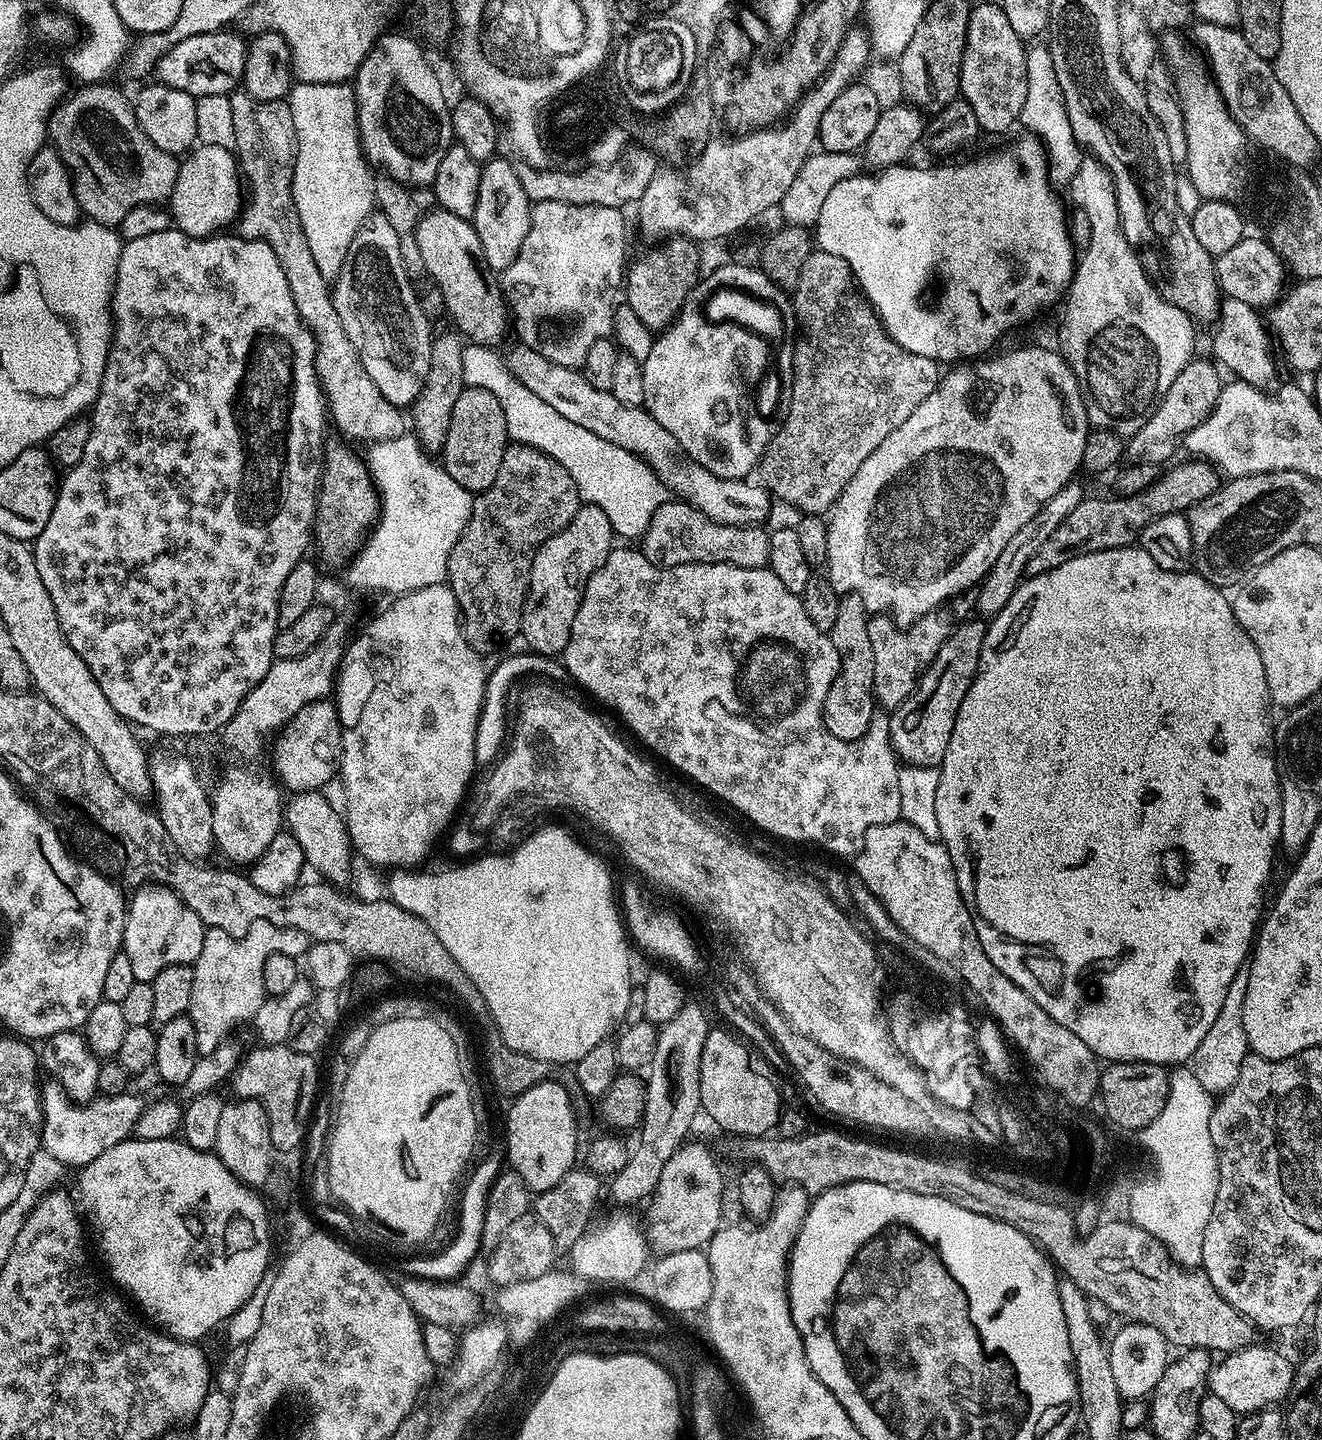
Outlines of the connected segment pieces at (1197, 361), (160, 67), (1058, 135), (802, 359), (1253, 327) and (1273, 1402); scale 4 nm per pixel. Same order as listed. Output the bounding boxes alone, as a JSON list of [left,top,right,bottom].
[[1124,356,1224,465],[154,30,248,98],[1019,47,1086,185],[758,250,942,514],[1212,298,1276,386],[1208,1342,1293,1414]]

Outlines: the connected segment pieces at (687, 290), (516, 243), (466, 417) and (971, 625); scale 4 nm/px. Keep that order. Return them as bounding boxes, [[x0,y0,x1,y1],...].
[[626,236,700,330],[470,160,533,274],[442,386,509,492],[888,618,988,768]]

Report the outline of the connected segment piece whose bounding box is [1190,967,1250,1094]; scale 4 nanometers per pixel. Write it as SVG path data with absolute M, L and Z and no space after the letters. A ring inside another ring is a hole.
M1242 967L1238 974L1234 974L1234 982L1230 982L1230 990L1226 990L1226 1002L1222 1002L1222 1010L1218 1010L1218 1018L1210 1025L1206 1038L1194 1050L1190 1067L1194 1078L1206 1086L1206 1090L1213 1094L1222 1094L1238 1082L1238 1070L1242 1070L1242 1062L1250 1055L1246 1026L1242 1026L1242 1002L1246 1002L1246 982L1248 969Z

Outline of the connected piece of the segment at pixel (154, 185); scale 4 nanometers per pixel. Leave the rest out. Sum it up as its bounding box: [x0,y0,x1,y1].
[54,82,181,226]

